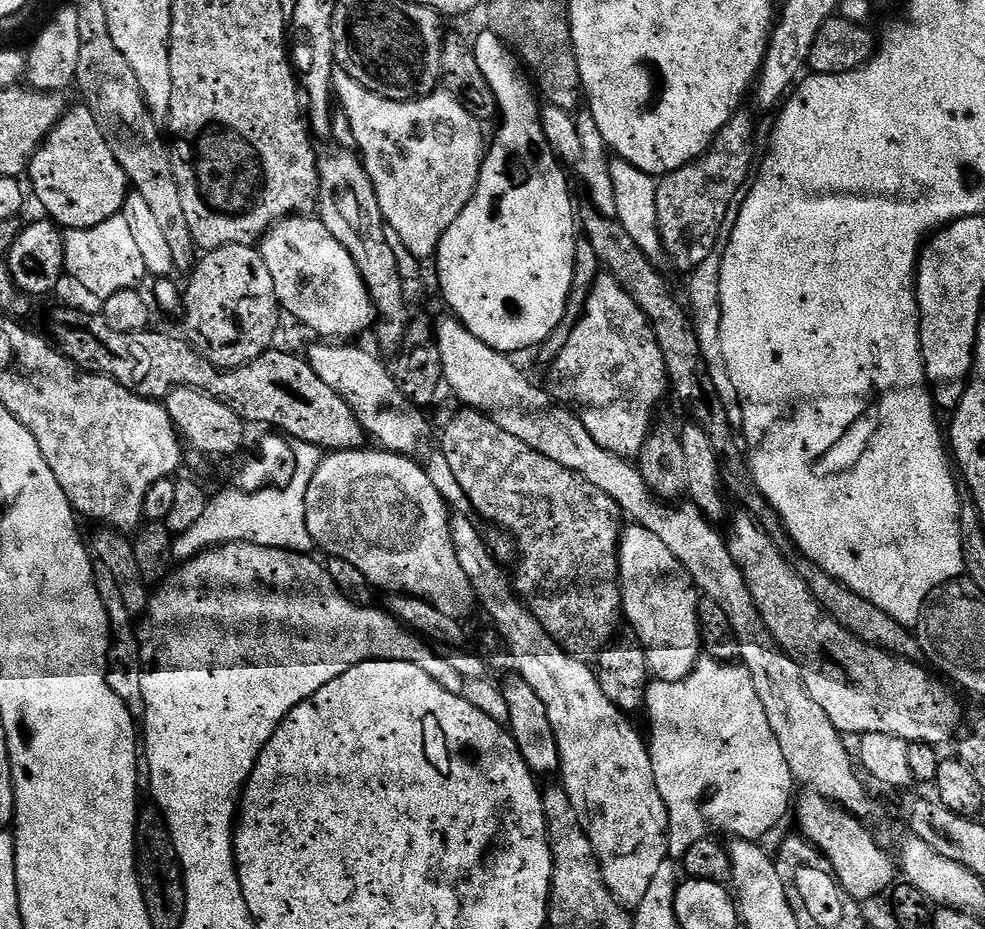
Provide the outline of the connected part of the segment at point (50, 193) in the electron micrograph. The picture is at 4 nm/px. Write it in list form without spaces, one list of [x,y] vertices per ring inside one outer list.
[[[83,106],[69,107],[28,165],[27,179],[32,179],[32,192],[45,208],[47,219],[61,229],[93,228],[121,215],[130,191],[122,166],[114,162],[94,114]]]

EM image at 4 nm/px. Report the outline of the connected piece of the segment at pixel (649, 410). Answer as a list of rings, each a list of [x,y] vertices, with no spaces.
[[[601,274],[594,282],[594,290],[589,295],[584,313],[570,336],[570,342],[566,343],[546,373],[548,395],[565,408],[574,409],[582,426],[590,430],[590,438],[594,438],[594,442],[598,442],[606,450],[628,458],[639,457],[648,433],[654,427],[652,415],[656,412],[656,404],[662,403],[664,395],[667,397],[670,392],[662,346],[658,346],[652,323],[616,277],[607,274]]]

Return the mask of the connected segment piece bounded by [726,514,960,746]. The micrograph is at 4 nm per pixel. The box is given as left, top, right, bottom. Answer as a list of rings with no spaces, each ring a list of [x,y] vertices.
[[[743,515],[738,517],[733,522],[732,529],[726,532],[730,554],[742,570],[746,586],[750,586],[750,594],[754,594],[758,614],[762,614],[762,620],[766,622],[778,646],[782,646],[784,653],[794,658],[794,662],[802,670],[802,678],[806,682],[806,690],[810,690],[810,698],[814,698],[814,702],[818,702],[818,706],[826,710],[830,722],[834,722],[834,726],[842,734],[894,734],[913,744],[943,746],[955,734],[956,727],[960,724],[960,708],[952,697],[953,689],[943,679],[933,675],[927,667],[919,668],[919,663],[891,656],[888,652],[871,648],[854,638],[854,634],[847,632],[809,594],[806,582],[796,573],[790,560],[788,564],[785,553],[772,541],[772,535],[760,526],[760,521],[751,515]]]

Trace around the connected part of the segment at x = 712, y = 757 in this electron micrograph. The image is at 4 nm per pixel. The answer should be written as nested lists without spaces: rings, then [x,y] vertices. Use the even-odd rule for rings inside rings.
[[[702,658],[696,663],[692,673],[678,682],[666,682],[653,679],[648,685],[644,695],[643,711],[648,712],[652,719],[652,740],[650,736],[650,751],[652,754],[652,769],[654,770],[654,782],[658,786],[658,794],[662,794],[664,804],[668,808],[668,854],[672,858],[682,858],[686,850],[690,850],[694,839],[692,833],[692,811],[696,811],[712,828],[721,828],[724,832],[730,832],[730,836],[737,840],[763,841],[763,836],[783,818],[789,815],[792,800],[792,771],[786,766],[786,758],[782,758],[782,746],[778,746],[778,738],[774,738],[774,730],[770,730],[770,718],[766,718],[766,709],[758,699],[758,689],[754,686],[754,678],[750,678],[750,670],[742,662],[725,662]]]

